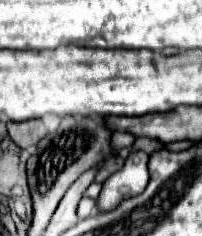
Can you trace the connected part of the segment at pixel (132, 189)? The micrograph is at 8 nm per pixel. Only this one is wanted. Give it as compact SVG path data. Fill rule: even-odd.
M131 152L129 158L125 160L123 168L119 172L111 174L103 182L103 190L97 200L97 206L101 212L113 210L123 198L141 194L145 190L145 186L149 182L147 162L149 162L149 154Z

